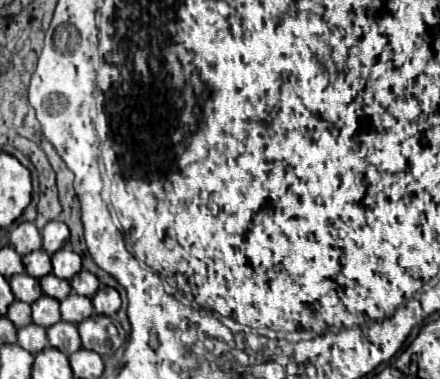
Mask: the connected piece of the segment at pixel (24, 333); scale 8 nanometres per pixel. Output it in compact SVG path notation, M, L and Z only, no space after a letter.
M28 324L28 326L20 328L20 330L18 330L18 344L20 344L24 350L32 352L32 354L40 352L42 348L48 346L46 328L36 326L36 324Z

